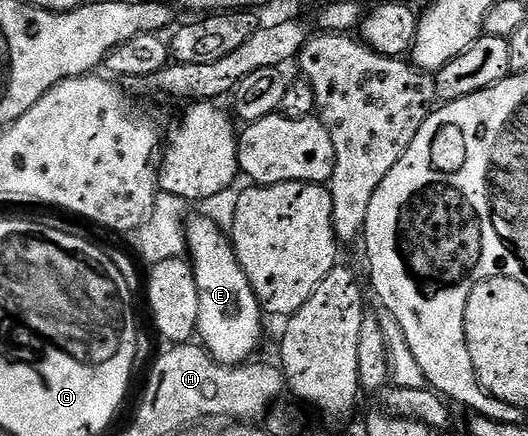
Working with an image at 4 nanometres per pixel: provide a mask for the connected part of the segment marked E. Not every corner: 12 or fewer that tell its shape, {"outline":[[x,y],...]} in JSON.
{"outline":[[187,222],[199,344],[222,365],[256,349],[262,310],[231,240]]}

